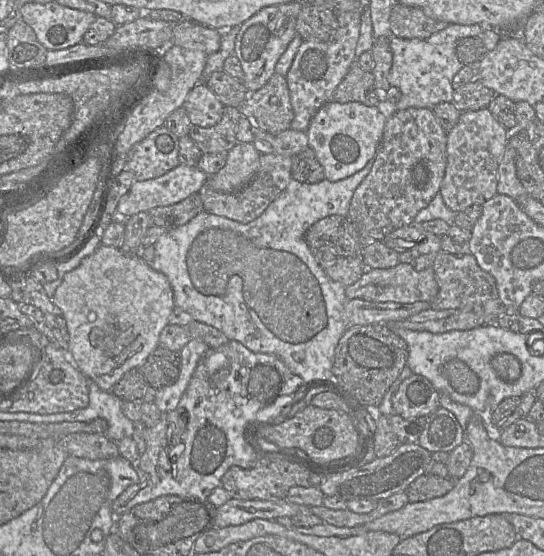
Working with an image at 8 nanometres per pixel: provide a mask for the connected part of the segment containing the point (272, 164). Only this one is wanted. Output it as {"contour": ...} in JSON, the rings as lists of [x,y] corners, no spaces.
{"contour":[[[261,154],[260,156],[260,167],[253,179],[245,185],[243,188],[236,192],[224,193],[219,192],[211,185],[211,180],[205,182],[200,191],[198,192],[202,198],[204,211],[210,214],[223,216],[240,223],[246,224],[256,218],[258,218],[267,207],[284,191],[292,179],[291,167],[293,163],[293,157],[281,154]]]}

